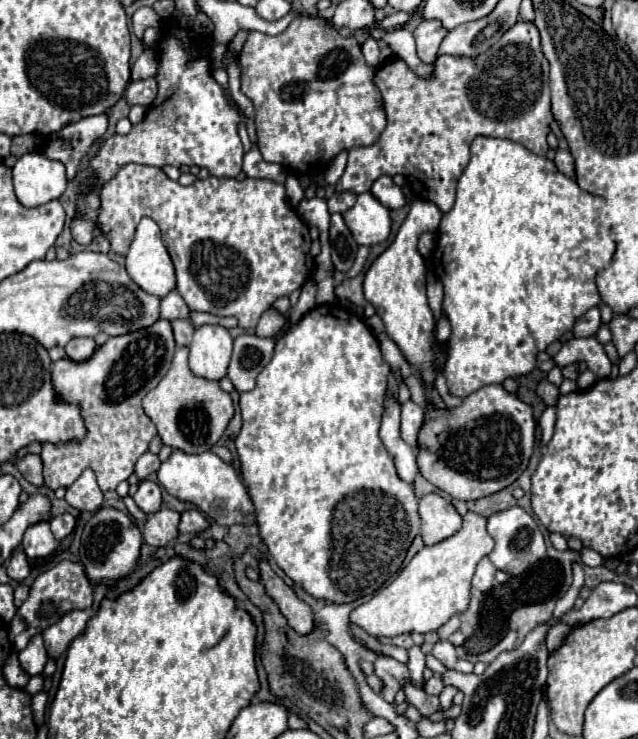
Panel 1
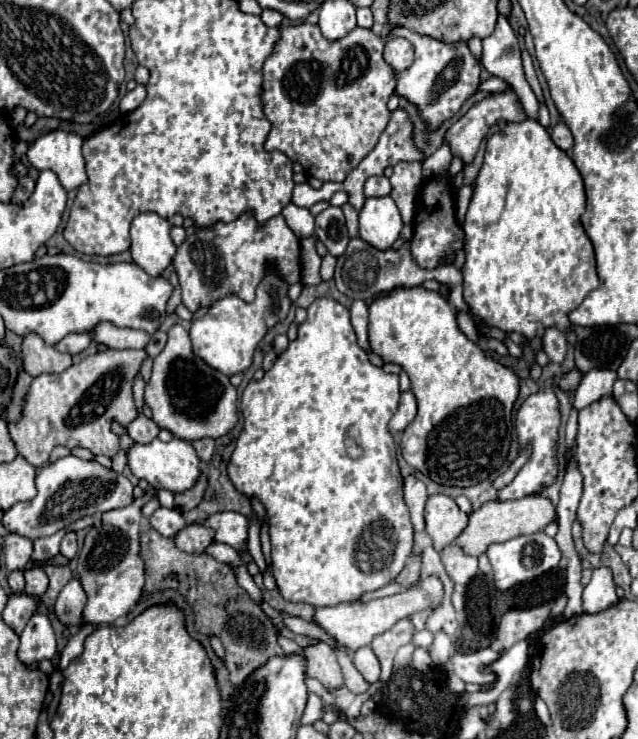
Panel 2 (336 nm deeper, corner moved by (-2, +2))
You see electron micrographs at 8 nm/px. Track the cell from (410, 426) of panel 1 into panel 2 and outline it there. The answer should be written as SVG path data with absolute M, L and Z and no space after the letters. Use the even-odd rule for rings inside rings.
M405 391L401 393L401 399L399 399L399 409L397 413L391 417L389 421L389 431L391 433L397 433L397 431L403 431L417 415L417 401L415 401L415 395L411 391Z

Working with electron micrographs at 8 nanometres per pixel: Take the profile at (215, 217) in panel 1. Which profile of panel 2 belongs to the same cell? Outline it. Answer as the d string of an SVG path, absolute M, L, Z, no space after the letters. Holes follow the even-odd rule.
M243 213L239 219L235 219L233 223L215 223L213 227L207 229L197 229L197 233L193 237L187 237L183 241L181 247L177 247L177 255L173 257L173 267L179 275L179 285L181 285L181 299L183 305L189 311L197 311L201 307L209 307L213 301L235 293L239 295L243 301L251 303L255 299L255 287L259 285L259 281L265 275L265 263L275 263L279 275L291 285L291 283L299 283L301 281L301 245L297 235L287 227L285 219L273 217L269 219L263 227L257 227L257 221L251 213Z

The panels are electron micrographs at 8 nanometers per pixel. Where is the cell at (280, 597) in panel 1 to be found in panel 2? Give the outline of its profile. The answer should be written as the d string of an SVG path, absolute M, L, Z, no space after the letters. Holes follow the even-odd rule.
M327 643L307 647L305 657L307 657L307 675L321 681L327 691L335 691L343 685L339 663Z

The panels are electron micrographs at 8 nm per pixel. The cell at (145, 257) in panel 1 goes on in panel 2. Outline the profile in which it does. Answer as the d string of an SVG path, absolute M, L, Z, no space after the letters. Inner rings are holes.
M141 213L131 223L133 261L149 275L157 277L175 257L175 245L169 237L171 225L157 213Z

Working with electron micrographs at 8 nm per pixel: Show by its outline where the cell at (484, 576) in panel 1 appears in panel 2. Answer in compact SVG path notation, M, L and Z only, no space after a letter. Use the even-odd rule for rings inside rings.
M449 545L441 551L441 561L453 583L469 583L477 575L477 557L463 553L459 545Z

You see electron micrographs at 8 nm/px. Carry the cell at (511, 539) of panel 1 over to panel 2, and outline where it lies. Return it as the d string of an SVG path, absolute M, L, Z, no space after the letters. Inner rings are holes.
M545 533L521 535L521 537L509 539L509 541L503 541L503 543L491 543L491 547L487 547L485 553L489 555L489 561L493 567L493 581L499 591L507 591L513 585L531 581L531 579L547 573L549 569L555 569L561 561L561 551L559 551L555 539Z

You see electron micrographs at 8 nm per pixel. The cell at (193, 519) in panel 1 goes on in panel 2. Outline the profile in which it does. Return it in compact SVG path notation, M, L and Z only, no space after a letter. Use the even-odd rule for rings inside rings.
M235 511L215 513L205 521L207 527L215 531L215 541L231 545L235 551L247 551L247 531L249 521L245 515Z

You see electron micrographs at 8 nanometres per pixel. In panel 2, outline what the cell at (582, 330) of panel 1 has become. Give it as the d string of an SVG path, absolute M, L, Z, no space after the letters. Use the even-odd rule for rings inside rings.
M549 327L545 333L543 333L543 351L547 353L547 357L555 363L563 363L565 359L565 353L567 353L567 339L565 339L565 333L555 329L555 327Z

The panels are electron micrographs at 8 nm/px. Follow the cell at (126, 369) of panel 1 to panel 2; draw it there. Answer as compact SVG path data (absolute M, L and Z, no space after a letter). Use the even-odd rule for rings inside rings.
M105 349L105 351L99 351L91 357L85 357L81 363L71 365L63 373L35 377L33 383L29 385L29 391L25 393L21 417L17 421L7 423L9 435L11 435L19 455L23 455L35 467L45 465L49 461L51 449L57 445L63 445L67 449L85 447L95 455L101 453L101 455L113 457L119 451L119 437L109 429L109 423L113 419L117 419L121 425L129 425L129 421L137 417L131 387L133 387L133 379L139 373L145 357L147 357L147 353L143 349L125 349L125 351Z

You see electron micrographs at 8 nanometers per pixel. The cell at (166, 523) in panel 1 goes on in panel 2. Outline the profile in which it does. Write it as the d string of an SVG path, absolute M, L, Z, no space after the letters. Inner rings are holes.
M187 525L185 529L181 529L175 535L175 543L185 553L201 555L213 543L213 535L215 535L215 531L211 531L209 527L203 527L203 525Z

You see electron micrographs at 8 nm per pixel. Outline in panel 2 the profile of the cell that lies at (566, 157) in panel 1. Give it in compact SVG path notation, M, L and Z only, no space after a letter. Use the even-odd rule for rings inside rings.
M557 123L551 129L551 139L563 151L569 151L573 147L573 135L571 135L571 131L569 131L569 127L565 123Z

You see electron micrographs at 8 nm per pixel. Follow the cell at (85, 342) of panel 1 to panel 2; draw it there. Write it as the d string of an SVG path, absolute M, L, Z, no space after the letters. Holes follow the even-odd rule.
M75 333L75 335L67 335L67 337L63 337L63 339L61 339L59 343L55 343L53 347L55 347L57 351L75 355L75 353L81 353L83 349L87 349L89 343L91 343L89 333Z

